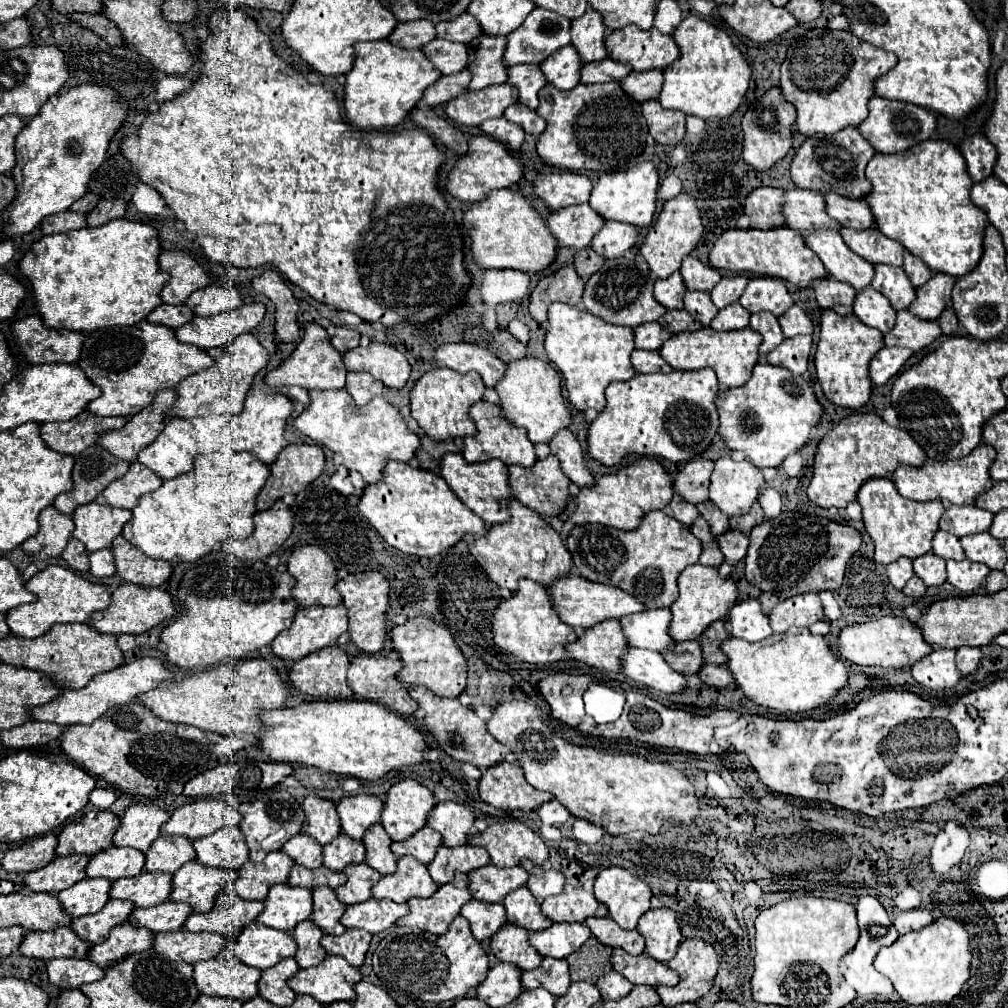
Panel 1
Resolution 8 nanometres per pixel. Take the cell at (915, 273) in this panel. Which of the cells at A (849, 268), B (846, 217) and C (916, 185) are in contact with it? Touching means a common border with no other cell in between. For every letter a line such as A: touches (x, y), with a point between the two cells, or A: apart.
A: apart
B: apart
C: touches (920, 260)

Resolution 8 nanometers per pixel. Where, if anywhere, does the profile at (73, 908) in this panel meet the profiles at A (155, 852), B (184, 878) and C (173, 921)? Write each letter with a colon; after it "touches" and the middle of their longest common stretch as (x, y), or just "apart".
A: apart
B: apart
C: apart

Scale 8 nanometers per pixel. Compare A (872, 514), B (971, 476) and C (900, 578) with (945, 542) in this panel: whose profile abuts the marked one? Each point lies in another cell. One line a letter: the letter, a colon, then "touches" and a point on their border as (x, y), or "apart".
A: touches (932, 539)
B: apart
C: apart

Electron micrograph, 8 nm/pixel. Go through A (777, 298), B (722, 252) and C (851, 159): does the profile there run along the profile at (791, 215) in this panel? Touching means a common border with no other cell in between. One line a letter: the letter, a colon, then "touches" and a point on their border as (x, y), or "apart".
A: apart
B: touches (794, 229)
C: touches (809, 188)

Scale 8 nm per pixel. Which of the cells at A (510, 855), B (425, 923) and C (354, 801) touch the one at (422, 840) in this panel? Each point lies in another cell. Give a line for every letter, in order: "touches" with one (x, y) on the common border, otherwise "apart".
A: apart
B: apart
C: apart

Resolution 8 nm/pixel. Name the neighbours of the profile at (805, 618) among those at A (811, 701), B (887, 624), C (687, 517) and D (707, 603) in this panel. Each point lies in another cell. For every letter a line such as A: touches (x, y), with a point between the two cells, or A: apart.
A: touches (791, 627)
B: apart
C: apart
D: apart

